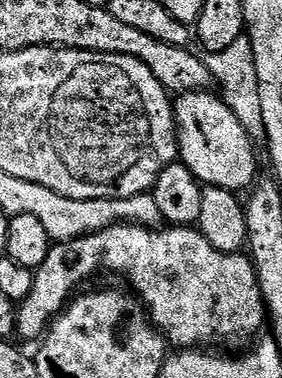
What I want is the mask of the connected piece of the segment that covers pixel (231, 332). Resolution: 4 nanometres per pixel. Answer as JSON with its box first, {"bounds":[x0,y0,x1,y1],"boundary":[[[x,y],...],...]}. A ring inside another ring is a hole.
{"bounds":[16,222,266,352],"boundary":[[[117,222],[115,226],[102,228],[93,234],[85,234],[83,238],[72,238],[68,242],[57,242],[53,245],[52,251],[46,256],[46,260],[42,260],[40,267],[33,273],[34,286],[30,288],[30,294],[26,296],[24,302],[19,303],[16,311],[16,334],[24,338],[43,339],[53,319],[67,307],[77,291],[81,289],[79,286],[82,285],[87,278],[94,277],[99,270],[109,270],[112,274],[121,274],[121,276],[129,282],[127,285],[130,287],[131,293],[140,299],[140,304],[144,307],[144,312],[147,314],[149,322],[163,334],[165,343],[167,343],[169,347],[176,346],[172,348],[179,348],[184,352],[192,352],[197,348],[225,346],[225,348],[228,349],[225,351],[236,352],[239,351],[236,350],[239,346],[246,345],[245,347],[247,347],[249,344],[255,343],[258,335],[261,333],[259,330],[262,329],[263,326],[265,329],[266,311],[264,309],[264,297],[260,291],[260,281],[256,275],[256,266],[247,253],[239,252],[237,254],[227,254],[226,252],[218,252],[218,248],[214,248],[214,244],[210,244],[210,240],[206,240],[206,236],[200,233],[199,229],[190,226],[169,225],[167,228],[153,228],[151,226],[137,226],[135,222]]]}

